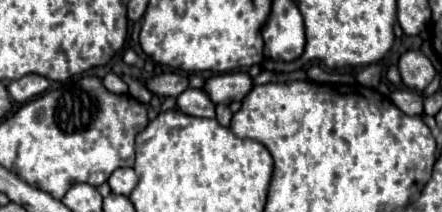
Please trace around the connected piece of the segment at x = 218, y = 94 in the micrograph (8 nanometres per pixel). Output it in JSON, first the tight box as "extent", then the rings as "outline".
{"extent":[205,72,253,104],"outline":[[[233,72],[223,76],[213,76],[205,82],[205,92],[215,104],[231,104],[243,100],[253,88],[253,78],[247,72]]]}

